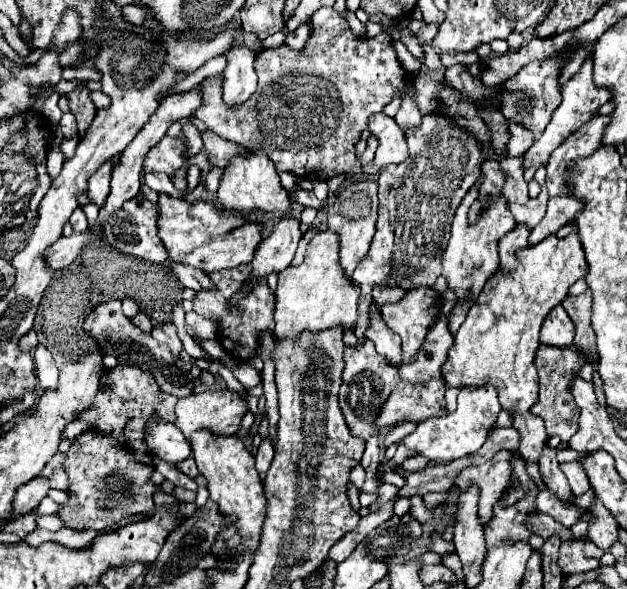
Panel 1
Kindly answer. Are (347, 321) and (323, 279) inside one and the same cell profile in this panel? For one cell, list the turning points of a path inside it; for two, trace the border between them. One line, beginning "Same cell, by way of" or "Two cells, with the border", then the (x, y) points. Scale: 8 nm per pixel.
Same cell, by way of (329, 301)

